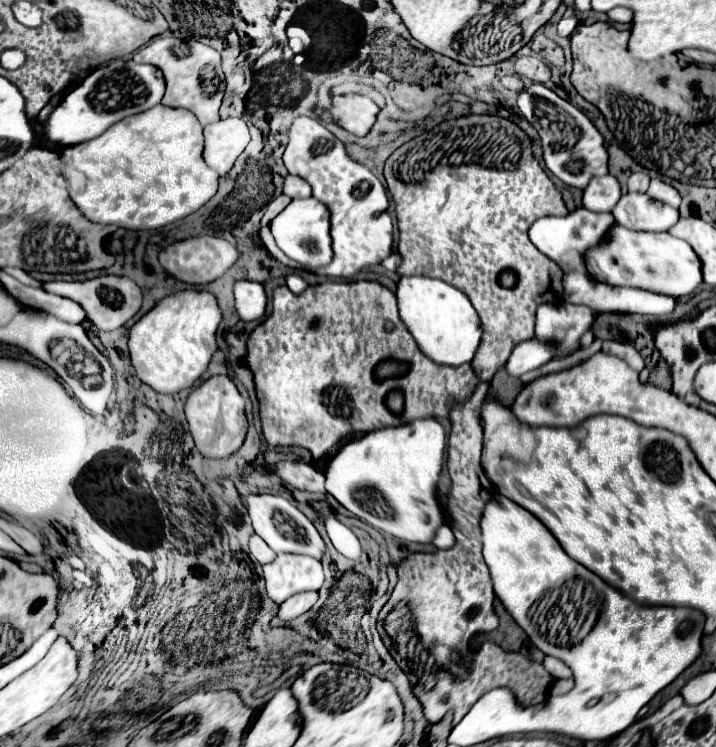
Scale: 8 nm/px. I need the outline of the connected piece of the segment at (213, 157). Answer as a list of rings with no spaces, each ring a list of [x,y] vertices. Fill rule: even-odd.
[[[226,118],[204,128],[204,160],[220,176],[228,174],[236,158],[250,142],[248,126],[242,118]]]

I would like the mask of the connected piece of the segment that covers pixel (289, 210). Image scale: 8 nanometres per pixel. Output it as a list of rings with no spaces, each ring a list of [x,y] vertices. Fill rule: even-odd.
[[[296,198],[292,200],[270,224],[272,236],[278,244],[278,248],[292,260],[296,260],[302,266],[318,268],[326,266],[332,260],[332,246],[330,246],[330,212],[328,208],[316,200],[310,198]]]

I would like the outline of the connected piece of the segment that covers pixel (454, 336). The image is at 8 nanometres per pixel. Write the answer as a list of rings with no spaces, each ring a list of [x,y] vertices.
[[[410,276],[398,282],[396,298],[400,318],[404,320],[416,344],[428,358],[448,366],[460,366],[474,358],[474,352],[480,344],[482,328],[476,310],[460,290],[442,280]]]

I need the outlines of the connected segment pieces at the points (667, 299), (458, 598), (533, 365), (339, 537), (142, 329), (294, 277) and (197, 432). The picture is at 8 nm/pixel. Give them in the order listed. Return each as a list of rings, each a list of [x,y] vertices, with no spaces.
[[[576,208],[564,218],[554,216],[542,216],[530,226],[530,240],[532,244],[546,254],[550,260],[554,260],[562,270],[562,286],[564,286],[564,298],[574,304],[584,304],[594,308],[596,312],[628,312],[628,314],[642,314],[642,316],[664,316],[670,314],[676,308],[676,302],[672,296],[660,296],[658,292],[646,292],[640,288],[616,288],[606,286],[602,282],[596,282],[586,266],[584,266],[584,252],[590,246],[596,246],[610,224],[614,222],[612,214],[596,214],[586,208]]]
[[[480,382],[468,400],[450,404],[448,418],[452,422],[452,432],[450,432],[448,452],[450,454],[458,452],[458,454],[452,456],[452,466],[450,466],[454,484],[448,494],[448,514],[454,522],[450,524],[450,528],[456,536],[456,544],[450,550],[436,550],[432,554],[416,552],[414,556],[410,556],[414,560],[406,560],[400,564],[400,566],[408,564],[404,576],[400,576],[402,578],[400,582],[412,584],[412,574],[408,572],[412,572],[414,568],[412,600],[408,602],[408,606],[412,612],[410,628],[414,626],[416,634],[414,636],[408,634],[404,644],[402,642],[396,644],[394,640],[390,640],[384,622],[382,620],[378,622],[378,630],[386,638],[384,642],[388,650],[406,672],[412,684],[412,690],[416,698],[422,702],[424,716],[430,724],[440,722],[448,708],[454,708],[454,724],[458,724],[468,714],[470,706],[476,704],[476,700],[482,694],[490,692],[492,688],[512,690],[522,706],[540,704],[546,700],[546,692],[554,682],[554,678],[544,670],[542,664],[530,662],[522,654],[504,652],[492,640],[480,640],[482,634],[494,632],[498,626],[498,616],[494,614],[494,608],[492,608],[492,602],[494,602],[492,582],[482,558],[482,542],[480,542],[480,518],[486,502],[490,500],[490,498],[484,498],[490,492],[486,492],[480,480],[480,468],[482,468],[480,458],[484,448],[480,408],[486,394],[488,394],[488,384]]]
[[[530,338],[522,344],[516,344],[508,362],[506,362],[506,372],[510,376],[522,376],[524,372],[536,370],[558,354],[558,346],[552,342],[542,342],[538,338]]]
[[[328,522],[328,534],[330,534],[330,540],[332,540],[334,548],[340,554],[344,554],[346,558],[352,558],[352,560],[360,558],[360,552],[362,552],[360,542],[358,542],[358,538],[354,536],[354,532],[348,526],[342,528],[336,522]]]
[[[180,290],[164,296],[130,328],[128,354],[136,376],[162,394],[190,388],[204,374],[212,354],[216,352],[214,334],[220,318],[218,302],[210,292]]]
[[[288,274],[286,276],[286,286],[294,292],[294,294],[302,294],[308,288],[308,282],[304,278],[300,278],[298,274]]]
[[[226,374],[212,376],[206,382],[202,382],[196,390],[192,390],[184,410],[196,450],[206,458],[228,458],[234,450],[240,448],[240,444],[246,438],[248,420],[246,420],[244,400],[236,390],[234,382]]]

